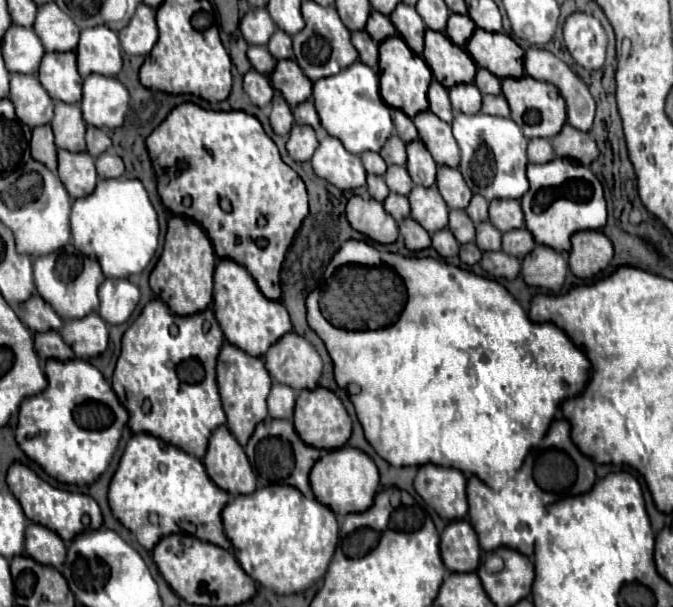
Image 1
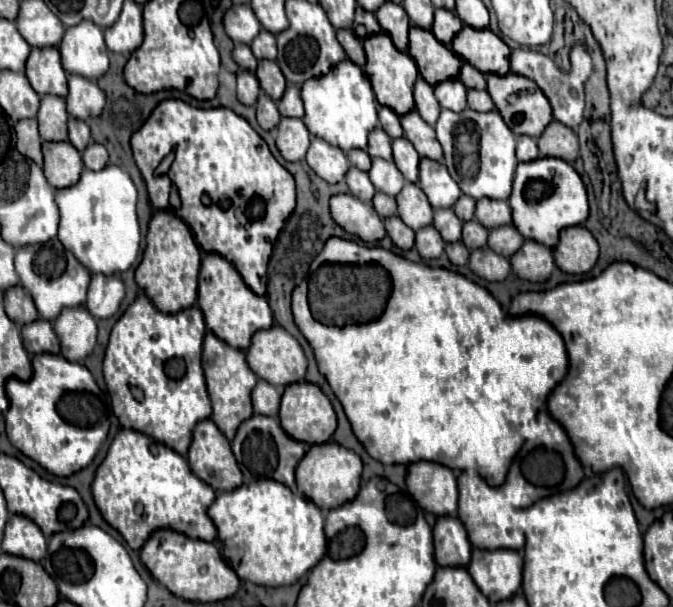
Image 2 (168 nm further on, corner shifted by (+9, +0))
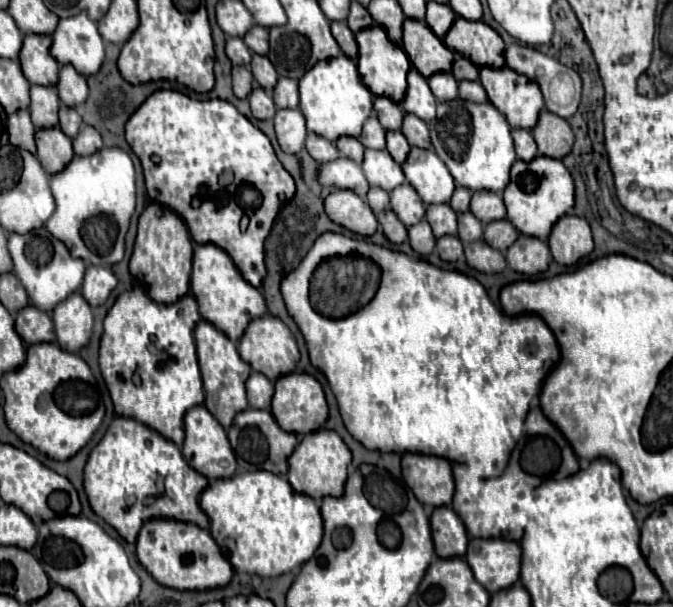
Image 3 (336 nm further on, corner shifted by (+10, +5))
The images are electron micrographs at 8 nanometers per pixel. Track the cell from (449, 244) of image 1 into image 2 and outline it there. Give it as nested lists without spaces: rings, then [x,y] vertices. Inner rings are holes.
[[[426,226],[416,232],[416,248],[424,260],[438,258],[444,252],[444,240],[434,226]]]

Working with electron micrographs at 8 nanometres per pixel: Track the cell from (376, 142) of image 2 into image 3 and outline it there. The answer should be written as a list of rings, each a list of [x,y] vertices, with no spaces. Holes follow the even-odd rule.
[[[371,115],[365,121],[363,133],[359,139],[369,149],[385,149],[385,129],[381,127],[381,123],[377,123],[377,115]]]

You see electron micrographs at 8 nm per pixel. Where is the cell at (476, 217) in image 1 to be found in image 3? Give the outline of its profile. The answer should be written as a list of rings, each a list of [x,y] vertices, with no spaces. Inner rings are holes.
[[[457,187],[449,205],[457,211],[457,213],[465,213],[469,211],[469,201],[471,201],[471,191],[465,189],[465,187]]]

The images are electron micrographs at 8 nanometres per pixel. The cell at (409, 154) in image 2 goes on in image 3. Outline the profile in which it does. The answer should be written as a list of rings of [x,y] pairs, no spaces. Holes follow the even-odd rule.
[[[387,131],[387,151],[391,153],[391,157],[399,165],[405,163],[411,147],[409,147],[409,143],[407,143],[407,139],[405,139],[405,135],[401,131]]]

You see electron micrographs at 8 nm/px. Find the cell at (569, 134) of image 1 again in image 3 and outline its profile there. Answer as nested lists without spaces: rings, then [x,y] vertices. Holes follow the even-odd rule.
[[[543,109],[533,129],[533,137],[539,147],[539,155],[563,159],[573,147],[573,131],[565,119]]]

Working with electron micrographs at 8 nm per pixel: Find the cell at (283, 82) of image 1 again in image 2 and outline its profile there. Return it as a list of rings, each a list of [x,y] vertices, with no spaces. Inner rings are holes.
[[[262,60],[258,64],[258,70],[256,70],[256,76],[258,76],[258,82],[260,82],[260,88],[272,98],[272,100],[280,100],[284,90],[286,90],[286,80],[278,68],[276,62],[272,60]]]

